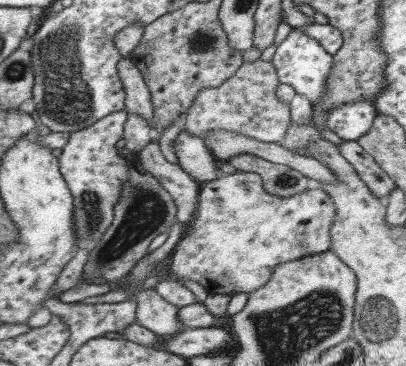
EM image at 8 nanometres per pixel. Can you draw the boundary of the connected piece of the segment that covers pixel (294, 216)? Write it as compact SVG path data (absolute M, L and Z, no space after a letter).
M230 171L228 175L222 175L214 181L204 184L201 188L201 194L199 197L199 208L195 219L190 223L191 228L187 231L187 234L182 238L182 241L177 245L175 254L173 255L170 265L170 271L174 277L179 276L182 278L190 278L196 280L203 287L207 288L207 292L210 294L224 294L234 296L236 294L250 294L260 287L264 287L268 281L270 281L272 275L275 274L276 267L282 265L282 263L288 263L296 261L296 259L302 259L303 257L325 253L332 248L332 227L336 221L336 204L332 200L332 196L328 194L323 187L306 190L302 193L292 195L290 197L282 197L274 195L264 187L263 179L260 174L254 172L242 172L242 171Z

